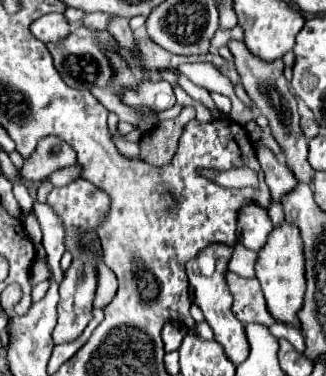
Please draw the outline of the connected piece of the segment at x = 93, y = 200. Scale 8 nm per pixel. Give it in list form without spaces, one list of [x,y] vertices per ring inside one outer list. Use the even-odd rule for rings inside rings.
[[[82,179],[52,189],[48,205],[54,207],[66,225],[66,249],[78,249],[78,233],[94,231],[98,221],[102,221],[106,207],[110,207],[106,195]]]

